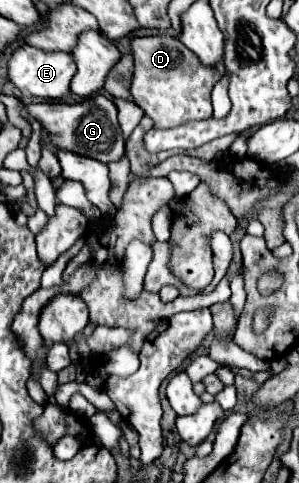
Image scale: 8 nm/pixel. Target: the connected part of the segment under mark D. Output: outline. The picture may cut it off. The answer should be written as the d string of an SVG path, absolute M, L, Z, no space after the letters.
M170 35L132 37L130 49L134 57L130 95L146 117L154 121L154 127L170 129L186 121L212 117L210 91L222 79L222 73L216 67L206 69L206 65L202 65L202 61L198 61L190 49Z

